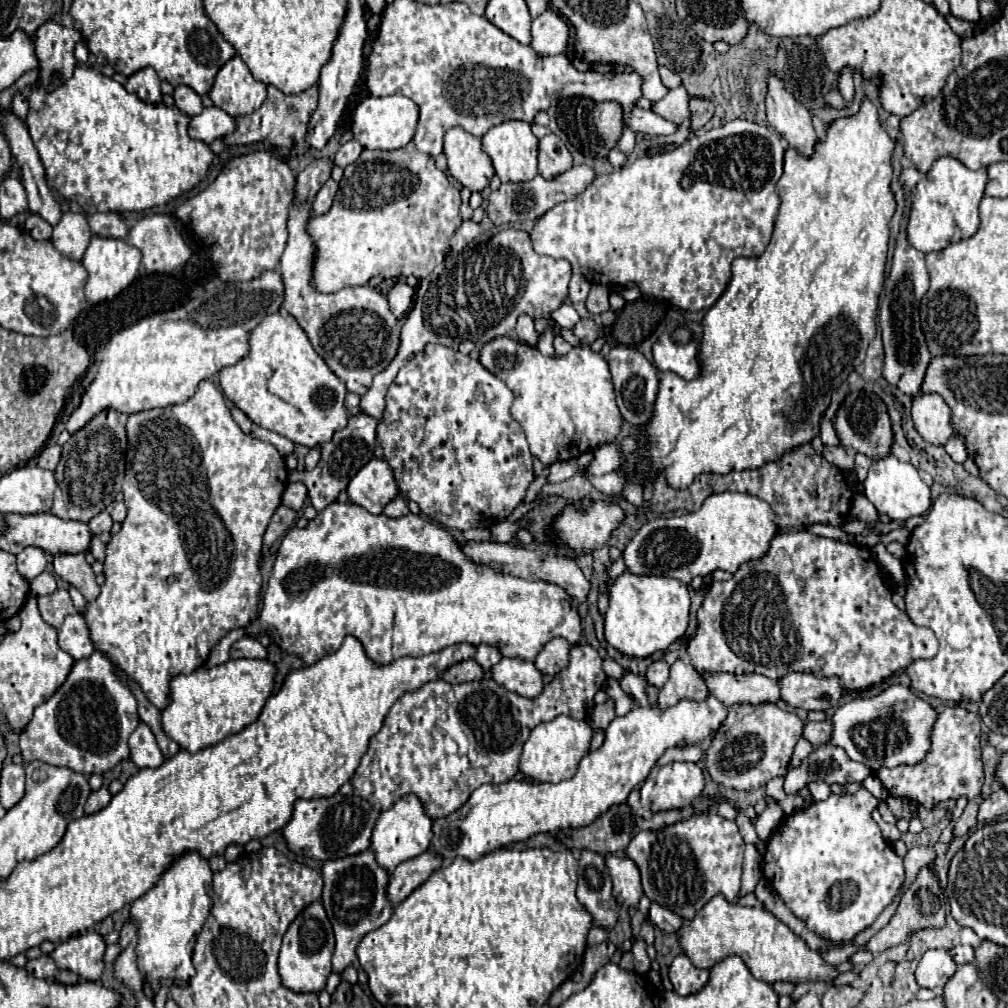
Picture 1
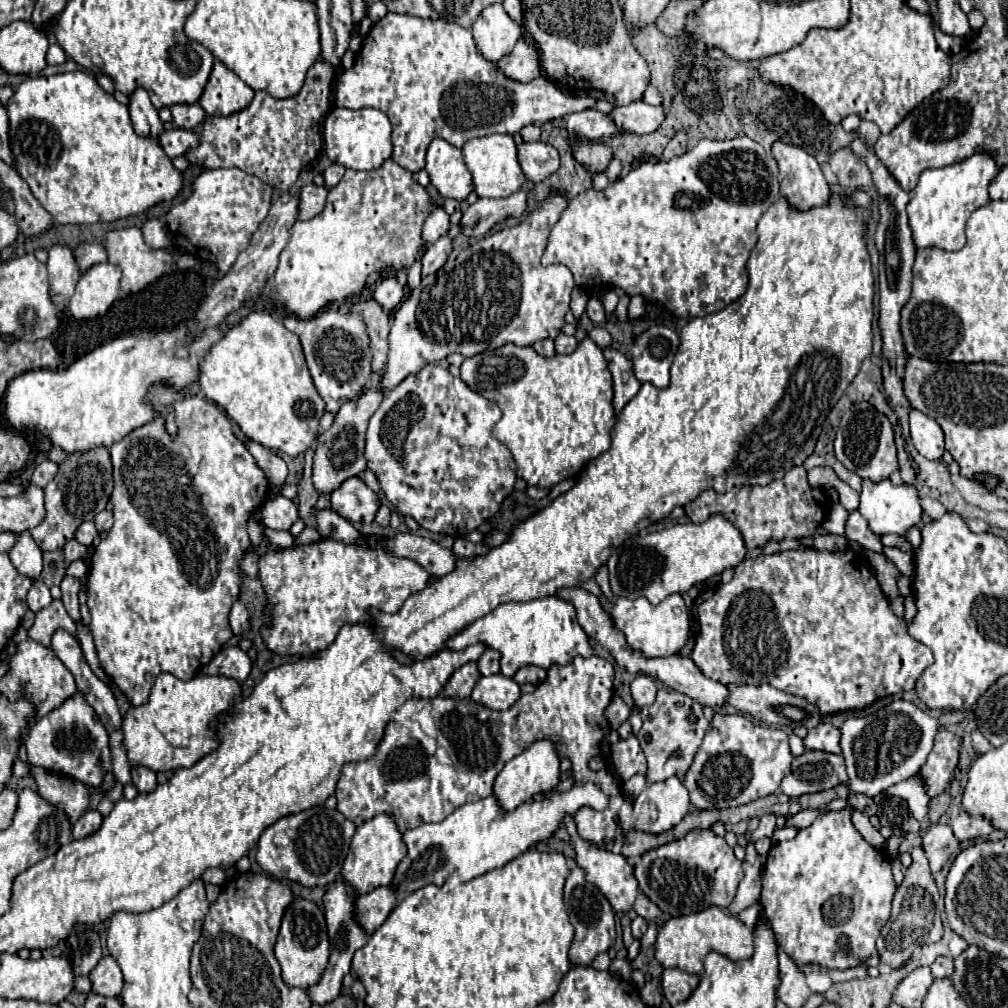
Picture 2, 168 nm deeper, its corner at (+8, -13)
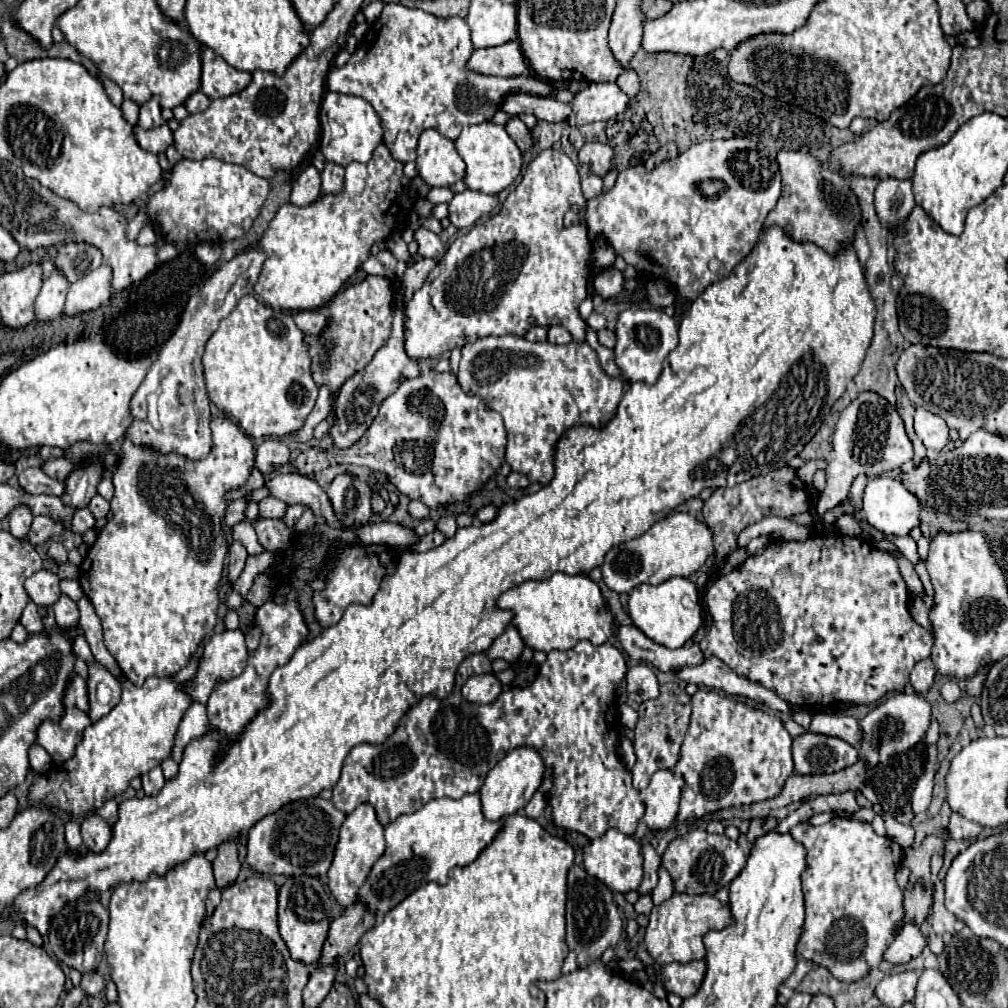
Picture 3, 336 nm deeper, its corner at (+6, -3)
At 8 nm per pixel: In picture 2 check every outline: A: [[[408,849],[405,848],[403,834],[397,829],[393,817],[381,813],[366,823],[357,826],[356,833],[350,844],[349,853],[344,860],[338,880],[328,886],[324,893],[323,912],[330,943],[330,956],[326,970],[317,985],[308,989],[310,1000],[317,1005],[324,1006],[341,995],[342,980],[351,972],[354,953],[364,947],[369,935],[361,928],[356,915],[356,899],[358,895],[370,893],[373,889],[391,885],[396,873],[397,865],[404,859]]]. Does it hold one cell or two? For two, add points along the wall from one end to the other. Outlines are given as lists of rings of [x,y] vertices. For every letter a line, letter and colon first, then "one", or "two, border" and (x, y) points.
A: two, border (338, 880), (346, 880), (358, 894)

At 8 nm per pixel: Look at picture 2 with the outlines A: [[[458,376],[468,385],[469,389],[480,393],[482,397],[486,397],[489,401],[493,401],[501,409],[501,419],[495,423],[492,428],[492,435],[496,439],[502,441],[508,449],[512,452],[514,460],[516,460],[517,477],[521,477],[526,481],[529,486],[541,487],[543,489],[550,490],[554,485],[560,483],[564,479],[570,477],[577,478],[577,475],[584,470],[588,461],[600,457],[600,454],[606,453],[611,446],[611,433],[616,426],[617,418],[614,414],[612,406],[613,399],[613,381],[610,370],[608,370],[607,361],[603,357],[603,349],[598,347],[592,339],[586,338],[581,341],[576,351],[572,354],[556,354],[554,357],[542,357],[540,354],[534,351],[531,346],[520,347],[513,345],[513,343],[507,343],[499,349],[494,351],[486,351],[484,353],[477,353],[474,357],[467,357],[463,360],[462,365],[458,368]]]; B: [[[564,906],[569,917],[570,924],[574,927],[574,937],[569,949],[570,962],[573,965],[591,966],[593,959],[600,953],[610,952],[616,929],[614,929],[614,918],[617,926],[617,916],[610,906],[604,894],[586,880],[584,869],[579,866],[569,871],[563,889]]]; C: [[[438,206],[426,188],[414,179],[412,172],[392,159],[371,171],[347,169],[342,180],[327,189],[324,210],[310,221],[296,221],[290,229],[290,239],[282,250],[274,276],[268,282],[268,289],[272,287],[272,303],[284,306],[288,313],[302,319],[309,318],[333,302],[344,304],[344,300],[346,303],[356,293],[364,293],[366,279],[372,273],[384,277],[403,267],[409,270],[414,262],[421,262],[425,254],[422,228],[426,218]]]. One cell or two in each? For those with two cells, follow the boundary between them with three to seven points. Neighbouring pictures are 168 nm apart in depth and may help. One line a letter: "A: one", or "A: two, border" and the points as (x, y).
A: one
B: one
C: one

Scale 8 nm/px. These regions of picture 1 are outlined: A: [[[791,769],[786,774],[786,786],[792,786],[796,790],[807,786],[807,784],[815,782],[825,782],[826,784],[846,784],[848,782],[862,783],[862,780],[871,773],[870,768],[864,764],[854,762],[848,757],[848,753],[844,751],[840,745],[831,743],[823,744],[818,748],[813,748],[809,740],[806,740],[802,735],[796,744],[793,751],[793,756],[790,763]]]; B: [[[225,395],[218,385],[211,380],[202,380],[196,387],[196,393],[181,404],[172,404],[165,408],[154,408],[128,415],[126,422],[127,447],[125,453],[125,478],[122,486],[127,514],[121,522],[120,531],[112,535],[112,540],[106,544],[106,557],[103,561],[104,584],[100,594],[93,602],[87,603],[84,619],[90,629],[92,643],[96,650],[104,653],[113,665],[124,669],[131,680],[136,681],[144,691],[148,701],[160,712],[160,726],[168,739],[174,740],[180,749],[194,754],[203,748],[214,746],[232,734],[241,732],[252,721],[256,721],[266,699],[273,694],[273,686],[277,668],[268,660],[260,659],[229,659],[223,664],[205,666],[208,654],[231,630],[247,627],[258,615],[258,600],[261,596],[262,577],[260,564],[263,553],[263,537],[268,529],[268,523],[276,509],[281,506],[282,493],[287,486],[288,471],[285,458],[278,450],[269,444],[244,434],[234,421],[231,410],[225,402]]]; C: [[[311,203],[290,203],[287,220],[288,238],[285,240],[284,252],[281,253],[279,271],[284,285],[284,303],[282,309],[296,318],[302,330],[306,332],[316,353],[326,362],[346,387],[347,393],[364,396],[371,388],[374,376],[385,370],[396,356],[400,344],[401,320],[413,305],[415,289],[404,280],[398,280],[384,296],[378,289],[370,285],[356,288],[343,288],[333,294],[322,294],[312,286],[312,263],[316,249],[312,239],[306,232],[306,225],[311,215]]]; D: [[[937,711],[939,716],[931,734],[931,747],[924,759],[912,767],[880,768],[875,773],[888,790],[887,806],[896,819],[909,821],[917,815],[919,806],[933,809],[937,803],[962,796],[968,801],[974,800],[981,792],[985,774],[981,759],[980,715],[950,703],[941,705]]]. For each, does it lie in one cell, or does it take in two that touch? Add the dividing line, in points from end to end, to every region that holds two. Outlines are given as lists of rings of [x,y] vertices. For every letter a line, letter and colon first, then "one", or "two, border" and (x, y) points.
A: two, border (814, 749), (799, 764), (791, 768)
B: two, border (204, 665), (196, 667), (191, 672), (177, 672), (168, 681), (168, 702), (161, 711)
C: two, border (385, 295), (391, 313), (400, 320)
D: two, border (889, 795), (908, 797), (918, 806)

